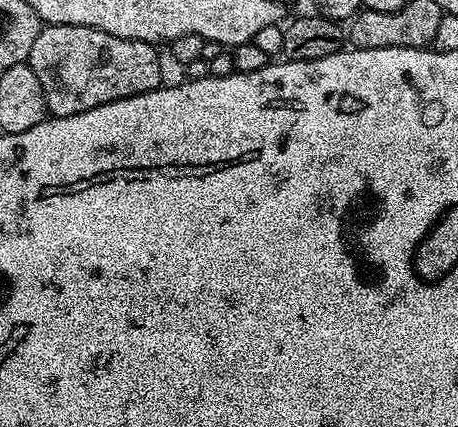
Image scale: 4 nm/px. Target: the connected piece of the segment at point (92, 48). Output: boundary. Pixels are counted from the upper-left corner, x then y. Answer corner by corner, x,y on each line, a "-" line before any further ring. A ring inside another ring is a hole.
44,25
26,63
42,83
49,114
69,117
161,88
160,57
156,52
155,45
118,39
118,35
106,35
106,31
94,27

